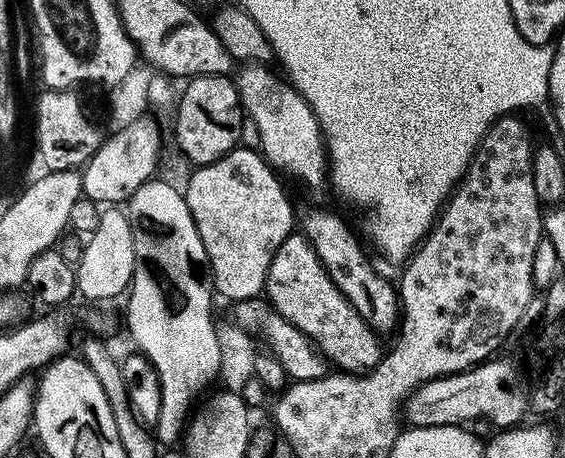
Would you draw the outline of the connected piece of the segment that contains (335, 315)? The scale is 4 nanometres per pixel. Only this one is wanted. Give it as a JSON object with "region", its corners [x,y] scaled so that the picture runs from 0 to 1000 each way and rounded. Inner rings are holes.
{"region":[[[517,509],[512,517],[504,517],[504,526],[497,526],[497,544],[490,544],[490,552],[483,552],[483,570],[476,579],[473,598],[469,651],[492,688],[504,692],[526,718],[533,718],[533,727],[545,731],[550,747],[563,758],[566,775],[579,786],[581,795],[593,799],[595,793],[600,799],[595,803],[602,812],[653,812],[671,795],[671,786],[681,773],[680,751],[671,751],[673,734],[639,694],[632,675],[625,675],[625,666],[618,666],[618,657],[604,640],[604,631],[596,631],[596,622],[589,622],[582,596],[575,596],[575,579],[568,579],[554,535],[547,535],[547,526],[535,509]]]}

